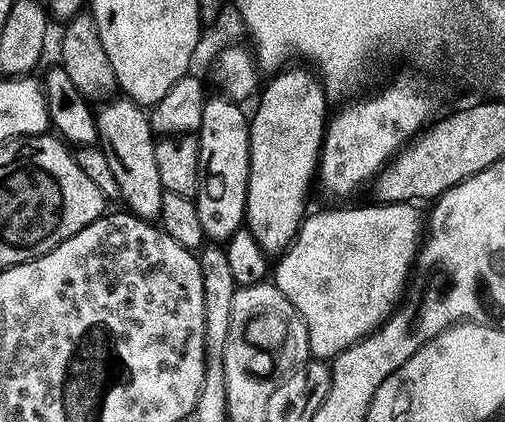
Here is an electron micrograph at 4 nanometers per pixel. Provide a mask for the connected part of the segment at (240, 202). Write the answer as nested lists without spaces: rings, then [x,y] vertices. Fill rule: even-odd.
[[[210,97],[199,129],[203,162],[202,189],[196,198],[204,235],[213,242],[228,241],[245,222],[250,172],[250,121],[239,102],[217,102]]]

